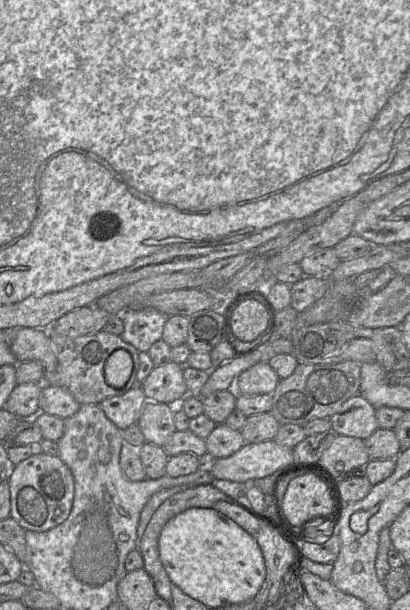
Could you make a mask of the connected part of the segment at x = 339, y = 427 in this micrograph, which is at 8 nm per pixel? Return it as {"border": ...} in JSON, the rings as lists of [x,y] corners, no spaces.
{"border":[[[360,394],[348,399],[329,419],[338,435],[368,439],[379,427],[376,409]]]}

